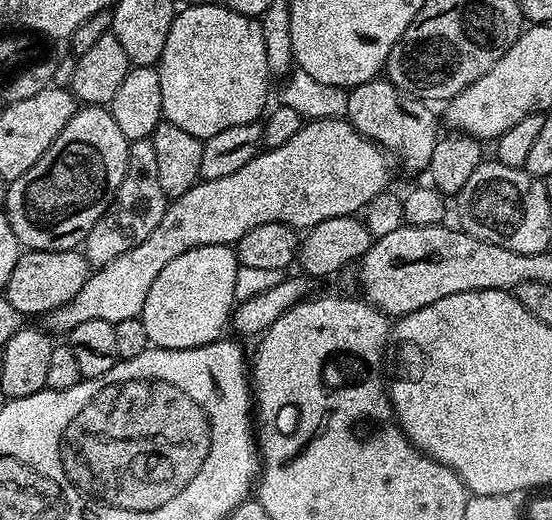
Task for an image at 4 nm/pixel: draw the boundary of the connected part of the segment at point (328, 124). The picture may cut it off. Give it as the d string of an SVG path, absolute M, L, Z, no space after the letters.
M344 117L306 122L299 133L291 137L291 141L262 150L241 169L227 177L201 179L194 187L187 189L183 197L172 200L166 206L163 221L159 221L156 229L142 243L127 249L127 253L115 257L115 261L96 268L71 302L44 316L44 326L50 332L68 333L75 329L75 325L83 325L83 321L107 321L115 324L124 319L138 318L155 277L159 277L162 269L170 261L175 261L179 253L187 253L187 249L195 249L199 245L234 245L245 233L251 232L251 229L271 222L282 223L294 229L308 229L331 217L356 216L390 186L389 162L390 156L372 139L357 132Z

